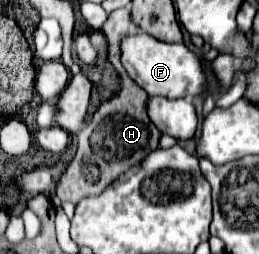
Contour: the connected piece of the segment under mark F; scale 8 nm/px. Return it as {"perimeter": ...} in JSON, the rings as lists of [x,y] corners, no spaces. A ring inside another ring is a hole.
{"perimeter":[[[128,33],[120,41],[120,61],[126,73],[148,95],[162,95],[168,99],[196,97],[206,89],[206,73],[202,61],[184,43],[164,43],[146,33]]]}

